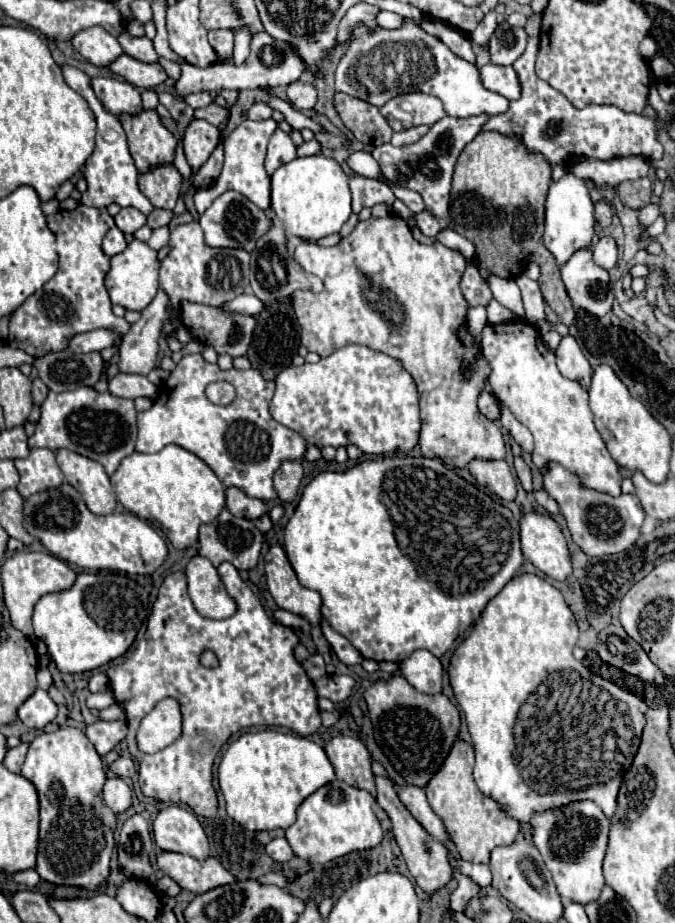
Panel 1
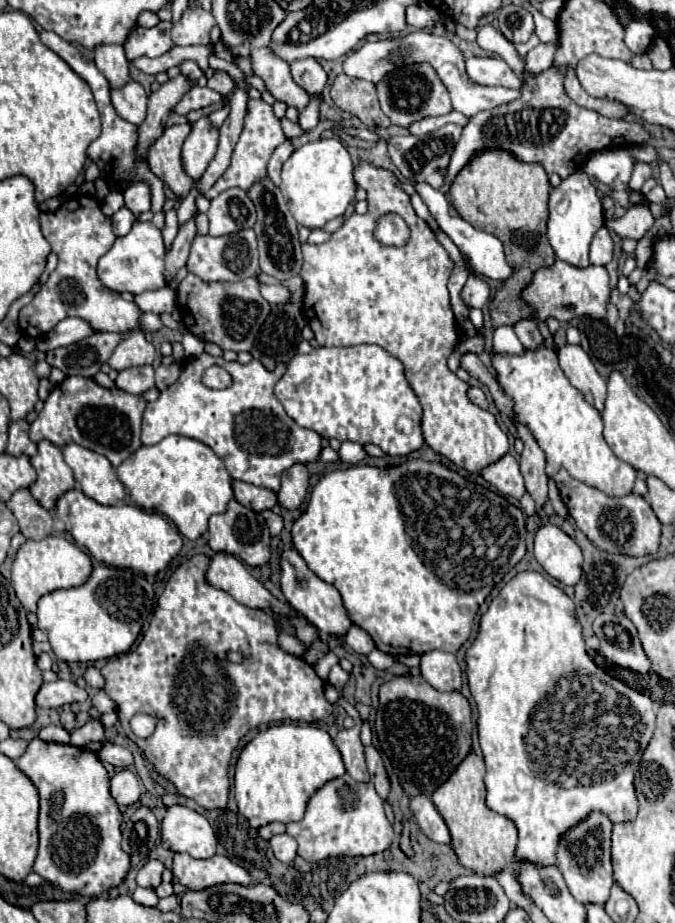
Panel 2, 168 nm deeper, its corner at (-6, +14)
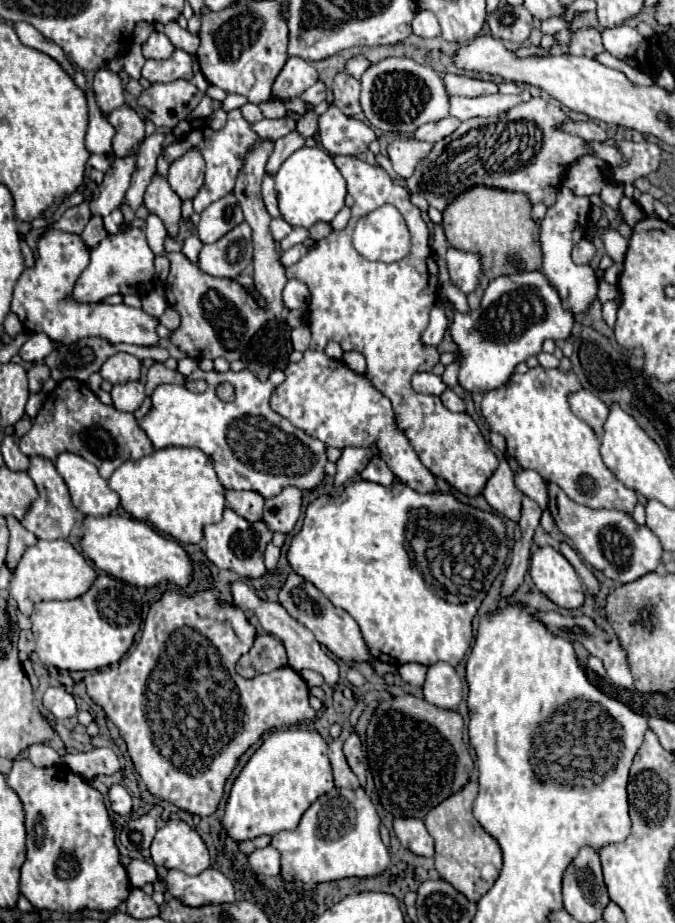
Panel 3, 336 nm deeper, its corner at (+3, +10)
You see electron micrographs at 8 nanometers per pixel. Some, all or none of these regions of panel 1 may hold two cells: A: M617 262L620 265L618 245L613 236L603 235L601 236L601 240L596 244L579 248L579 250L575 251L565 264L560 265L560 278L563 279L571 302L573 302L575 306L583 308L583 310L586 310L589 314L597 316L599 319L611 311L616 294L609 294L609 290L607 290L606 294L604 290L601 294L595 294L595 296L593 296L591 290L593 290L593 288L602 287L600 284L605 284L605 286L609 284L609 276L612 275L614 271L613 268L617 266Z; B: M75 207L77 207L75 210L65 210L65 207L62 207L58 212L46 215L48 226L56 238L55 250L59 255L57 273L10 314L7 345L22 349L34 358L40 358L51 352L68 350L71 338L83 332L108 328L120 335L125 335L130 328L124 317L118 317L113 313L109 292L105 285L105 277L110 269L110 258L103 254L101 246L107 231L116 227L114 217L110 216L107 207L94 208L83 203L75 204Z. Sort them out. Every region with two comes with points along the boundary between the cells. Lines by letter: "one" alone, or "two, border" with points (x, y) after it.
A: two, border (592, 245), (594, 260), (611, 272)
B: one

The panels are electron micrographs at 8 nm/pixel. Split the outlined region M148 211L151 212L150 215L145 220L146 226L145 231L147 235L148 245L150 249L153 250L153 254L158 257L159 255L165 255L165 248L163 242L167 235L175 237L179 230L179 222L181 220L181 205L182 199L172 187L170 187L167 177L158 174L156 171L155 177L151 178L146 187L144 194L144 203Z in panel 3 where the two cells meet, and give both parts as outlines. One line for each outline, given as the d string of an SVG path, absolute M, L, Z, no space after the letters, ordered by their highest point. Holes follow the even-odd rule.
M158 174L151 178L144 194L144 203L148 211L155 214L163 222L167 235L175 237L181 220L182 199L172 187L167 177Z
M150 213L150 215L145 220L146 226L145 231L147 235L148 245L150 249L153 250L153 254L158 257L159 255L165 255L165 248L163 242L167 236L167 230L163 222L160 221L159 217L155 214Z

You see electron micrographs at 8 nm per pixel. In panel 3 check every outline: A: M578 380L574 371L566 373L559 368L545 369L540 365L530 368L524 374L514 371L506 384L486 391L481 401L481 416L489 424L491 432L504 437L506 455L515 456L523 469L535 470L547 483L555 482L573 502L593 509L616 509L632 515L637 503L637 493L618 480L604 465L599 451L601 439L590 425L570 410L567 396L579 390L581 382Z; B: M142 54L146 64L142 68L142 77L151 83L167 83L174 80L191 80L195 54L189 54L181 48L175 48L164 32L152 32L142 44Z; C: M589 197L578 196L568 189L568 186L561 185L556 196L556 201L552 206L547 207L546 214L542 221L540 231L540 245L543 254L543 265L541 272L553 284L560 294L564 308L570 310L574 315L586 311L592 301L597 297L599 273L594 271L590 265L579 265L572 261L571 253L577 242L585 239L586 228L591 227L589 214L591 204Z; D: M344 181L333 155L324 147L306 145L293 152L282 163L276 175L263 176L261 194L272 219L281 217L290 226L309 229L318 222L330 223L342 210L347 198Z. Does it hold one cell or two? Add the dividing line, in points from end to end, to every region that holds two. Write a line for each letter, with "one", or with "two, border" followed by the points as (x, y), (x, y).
A: one
B: two, border (175, 48), (163, 59), (146, 59)
C: one
D: two, border (273, 175), (277, 208), (280, 216)

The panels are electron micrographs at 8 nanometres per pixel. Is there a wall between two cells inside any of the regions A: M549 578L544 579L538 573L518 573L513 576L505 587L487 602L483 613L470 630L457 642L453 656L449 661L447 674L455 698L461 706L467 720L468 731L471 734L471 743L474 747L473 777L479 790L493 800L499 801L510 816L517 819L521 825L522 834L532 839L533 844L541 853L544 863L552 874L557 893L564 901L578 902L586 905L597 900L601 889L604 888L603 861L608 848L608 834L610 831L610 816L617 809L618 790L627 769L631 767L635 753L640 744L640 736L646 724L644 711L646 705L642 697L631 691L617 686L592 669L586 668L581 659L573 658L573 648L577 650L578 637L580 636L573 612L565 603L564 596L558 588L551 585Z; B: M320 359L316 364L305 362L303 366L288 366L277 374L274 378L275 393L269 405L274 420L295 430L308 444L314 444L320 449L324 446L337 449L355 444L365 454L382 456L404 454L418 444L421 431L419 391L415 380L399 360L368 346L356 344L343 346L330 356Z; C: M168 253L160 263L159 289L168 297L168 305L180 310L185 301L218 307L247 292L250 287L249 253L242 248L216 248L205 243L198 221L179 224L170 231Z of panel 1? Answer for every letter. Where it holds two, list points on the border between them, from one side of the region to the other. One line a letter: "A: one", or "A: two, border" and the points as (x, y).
A: two, border (609, 817), (590, 799), (572, 800), (534, 811), (528, 821), (531, 828), (530, 836)
B: one
C: one

